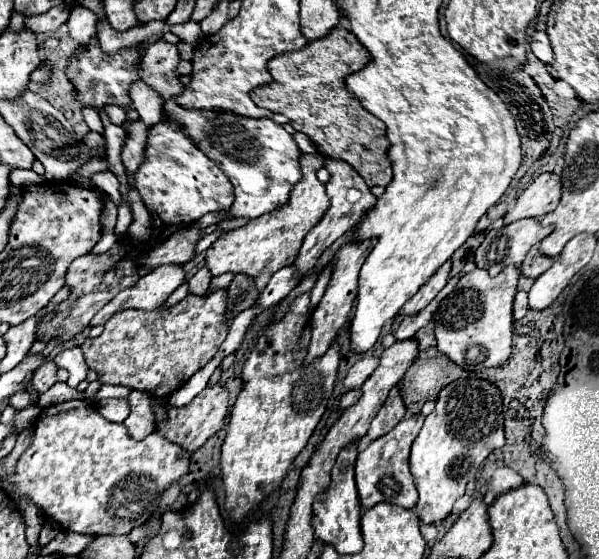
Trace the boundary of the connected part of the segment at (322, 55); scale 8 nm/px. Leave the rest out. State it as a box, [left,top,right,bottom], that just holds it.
[250,26,392,186]

